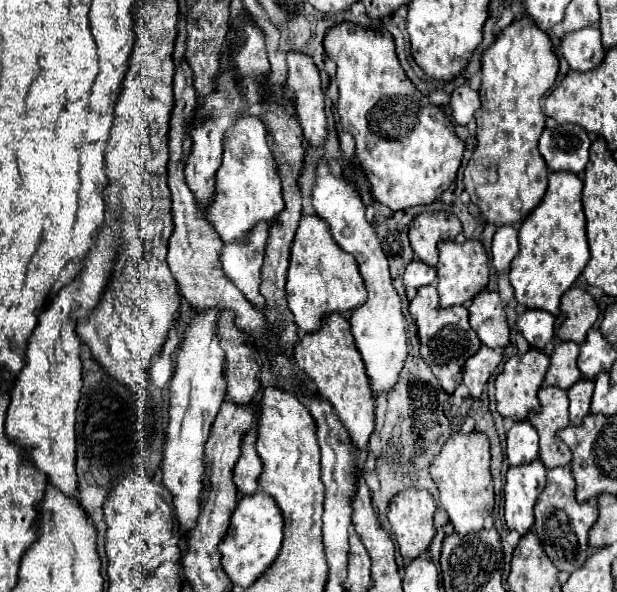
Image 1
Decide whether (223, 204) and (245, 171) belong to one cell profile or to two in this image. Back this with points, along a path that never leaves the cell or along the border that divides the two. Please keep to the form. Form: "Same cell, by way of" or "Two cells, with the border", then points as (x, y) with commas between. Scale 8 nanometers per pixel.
Same cell, by way of (224, 203)

